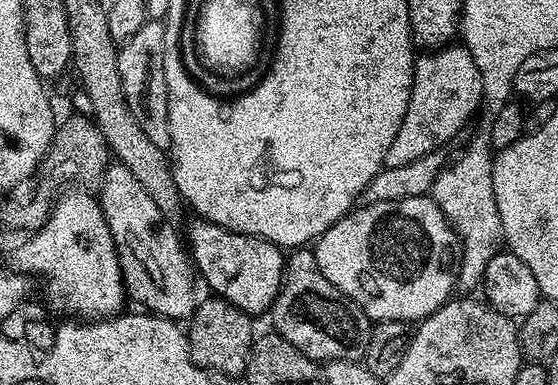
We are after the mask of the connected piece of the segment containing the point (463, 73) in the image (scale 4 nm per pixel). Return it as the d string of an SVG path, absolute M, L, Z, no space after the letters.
M447 45L427 50L414 60L414 80L408 97L408 109L404 121L388 145L385 166L408 165L422 155L441 148L449 139L458 135L458 130L469 121L482 103L482 78L472 53L464 45Z

